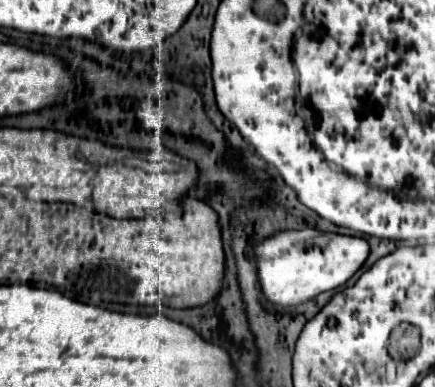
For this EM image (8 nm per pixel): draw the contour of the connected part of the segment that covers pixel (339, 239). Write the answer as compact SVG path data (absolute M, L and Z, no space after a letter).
M302 229L276 233L274 237L262 241L254 253L258 259L258 279L264 297L276 305L288 307L344 285L368 259L370 245L364 237Z

